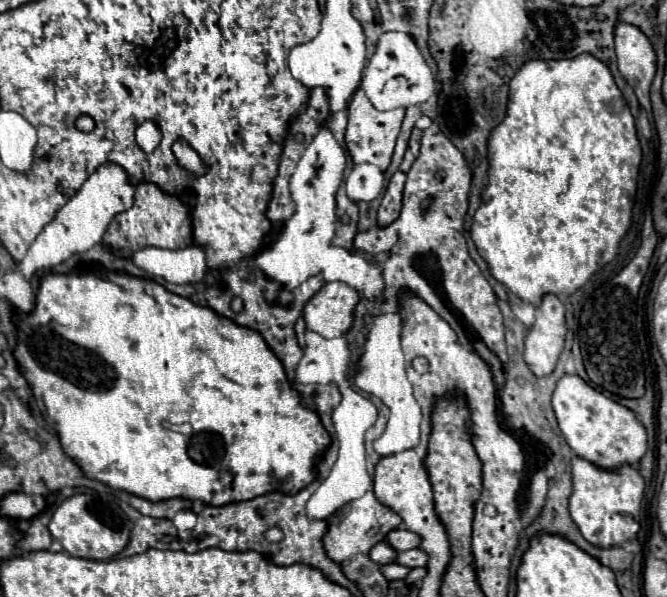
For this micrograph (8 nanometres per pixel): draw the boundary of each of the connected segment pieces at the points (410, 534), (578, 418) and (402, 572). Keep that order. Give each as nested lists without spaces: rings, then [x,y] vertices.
[[[394,529],[386,535],[386,541],[396,549],[396,551],[408,551],[414,547],[420,547],[420,535],[414,535],[414,531],[408,529]]]
[[[564,375],[558,381],[552,407],[566,443],[576,455],[582,455],[582,459],[590,459],[590,463],[598,463],[598,467],[618,467],[618,463],[636,465],[644,457],[648,447],[646,429],[636,415],[590,387],[578,375]]]
[[[392,563],[392,565],[384,565],[384,567],[380,567],[380,569],[382,569],[382,573],[384,573],[384,577],[386,577],[388,581],[404,579],[404,577],[410,573],[410,569],[408,569],[408,567],[404,567],[404,565],[398,565],[398,563]]]

